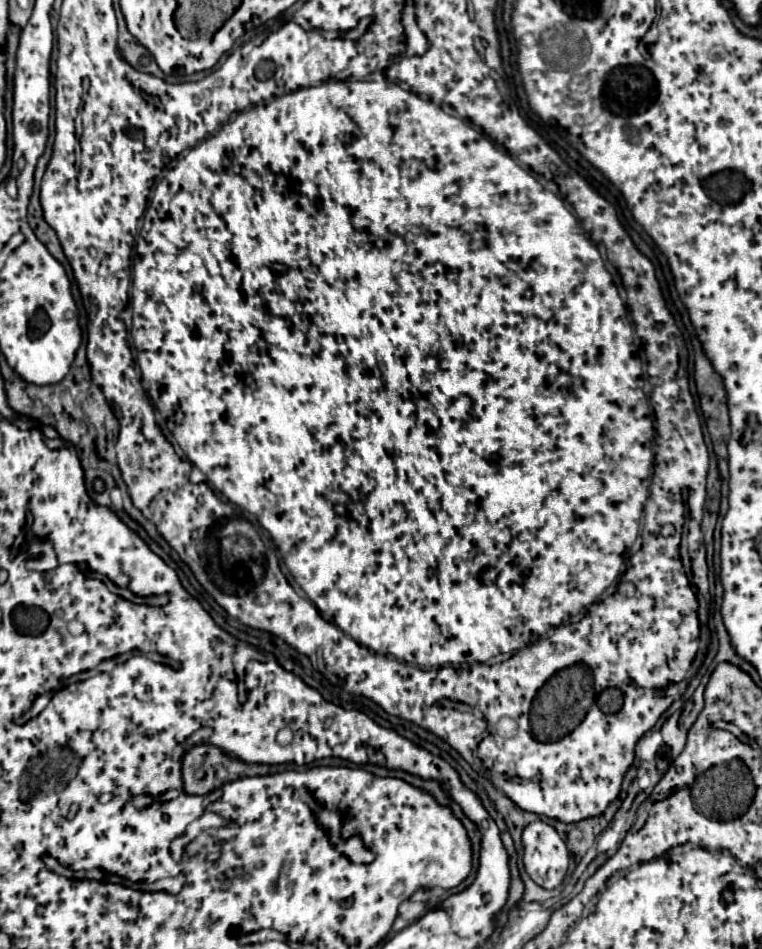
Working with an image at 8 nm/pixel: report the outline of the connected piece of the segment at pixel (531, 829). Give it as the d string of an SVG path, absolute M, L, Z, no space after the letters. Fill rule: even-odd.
M544 821L530 823L522 833L524 867L544 889L558 887L570 865L570 851L556 829Z

